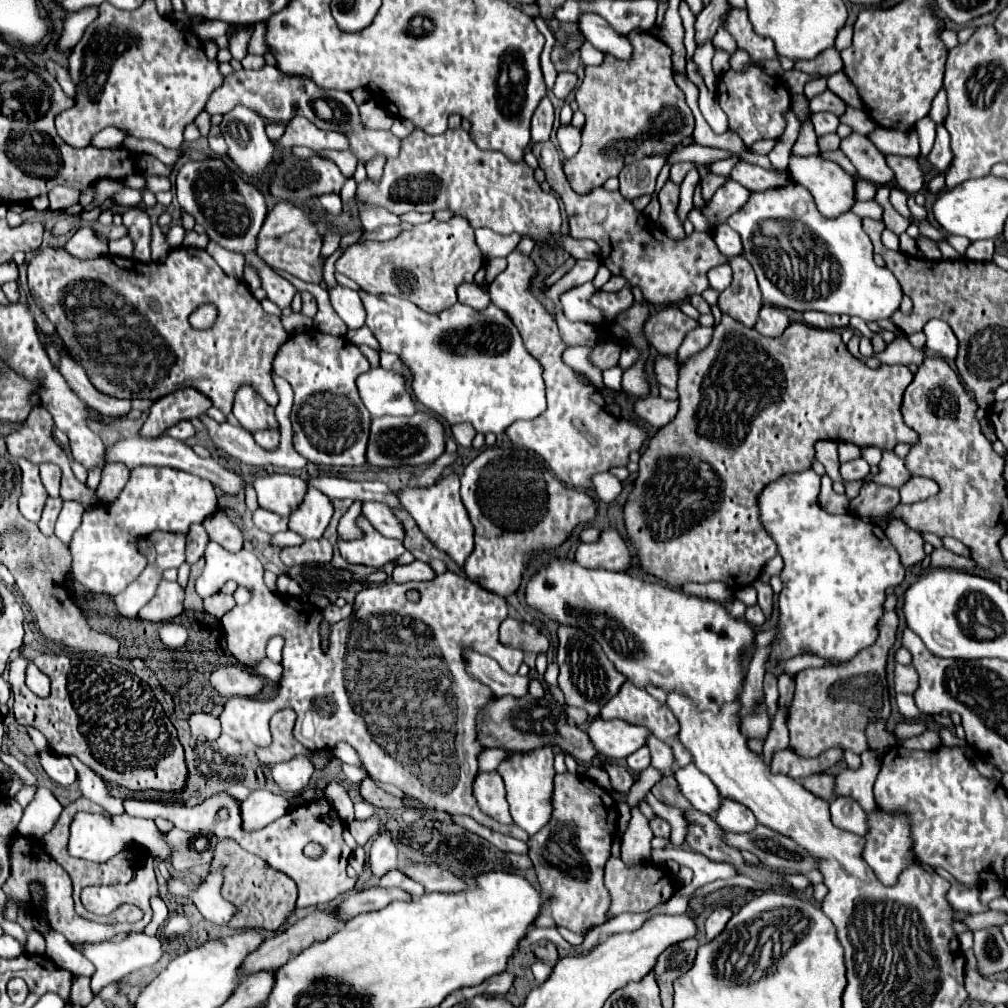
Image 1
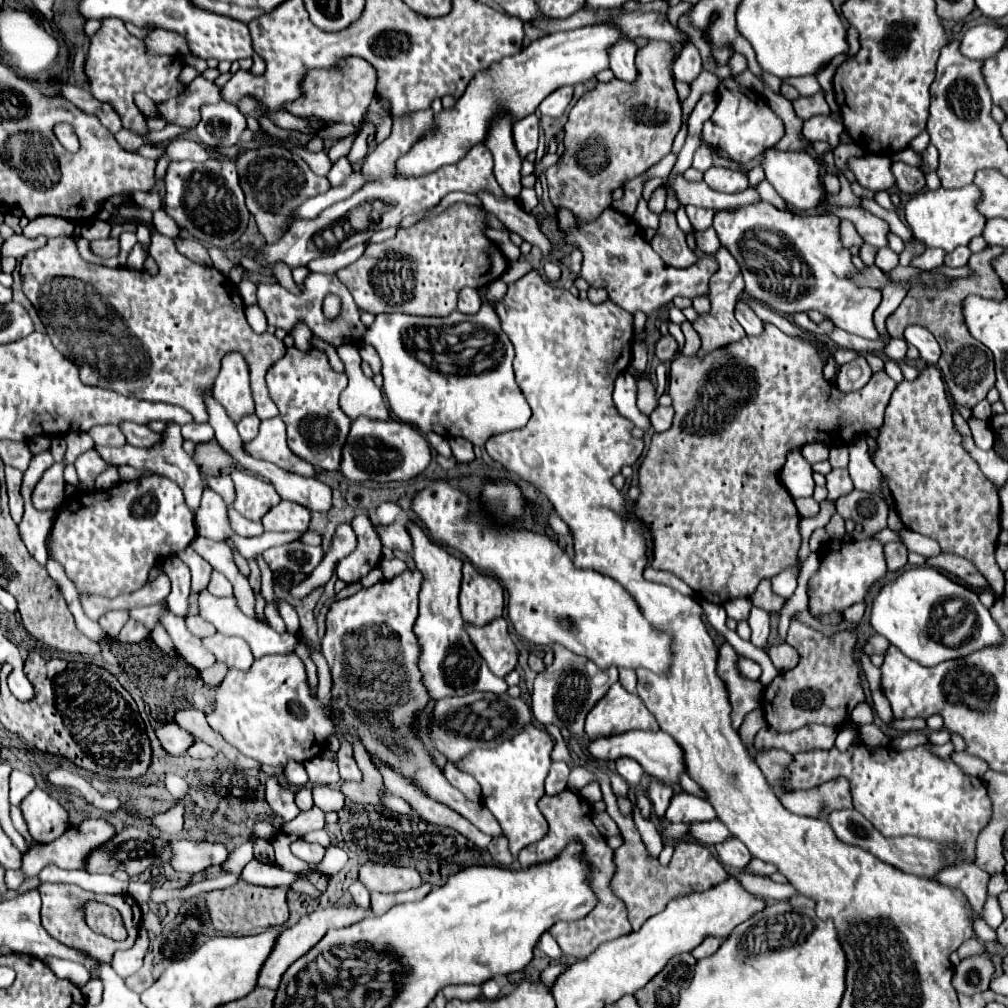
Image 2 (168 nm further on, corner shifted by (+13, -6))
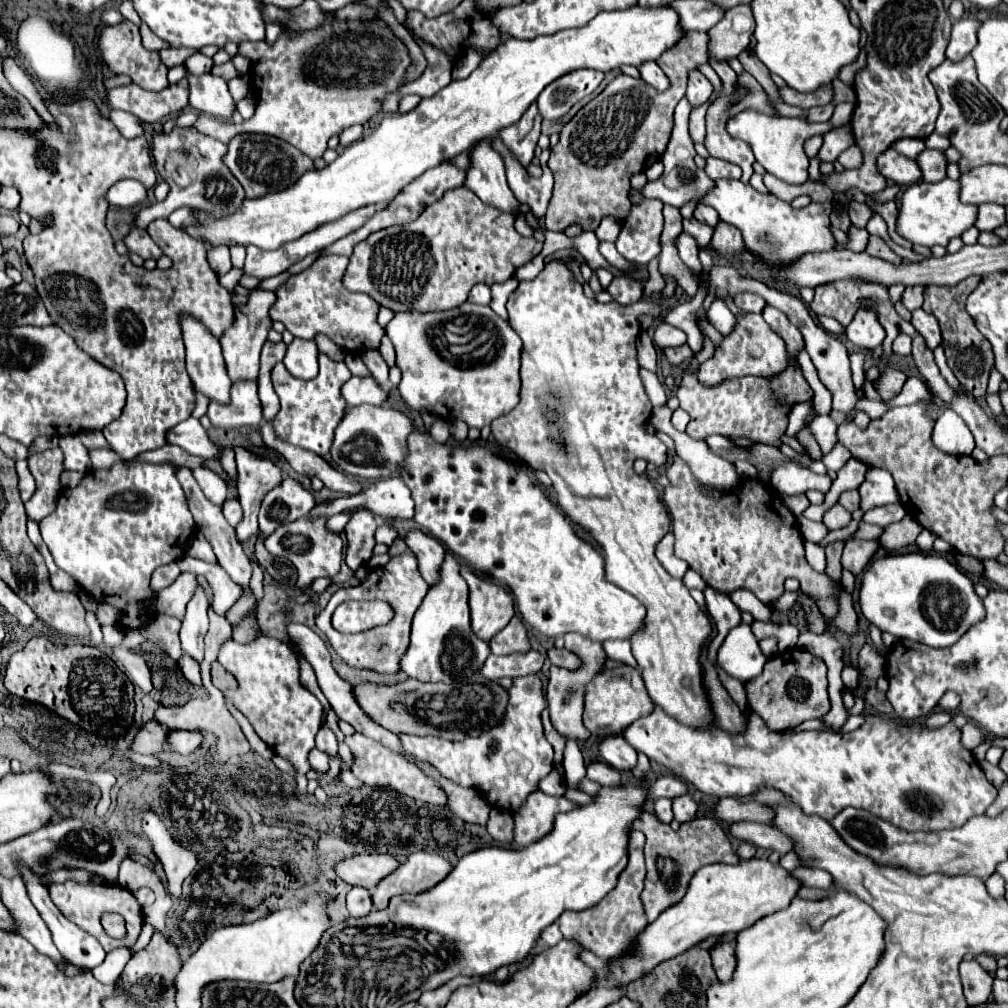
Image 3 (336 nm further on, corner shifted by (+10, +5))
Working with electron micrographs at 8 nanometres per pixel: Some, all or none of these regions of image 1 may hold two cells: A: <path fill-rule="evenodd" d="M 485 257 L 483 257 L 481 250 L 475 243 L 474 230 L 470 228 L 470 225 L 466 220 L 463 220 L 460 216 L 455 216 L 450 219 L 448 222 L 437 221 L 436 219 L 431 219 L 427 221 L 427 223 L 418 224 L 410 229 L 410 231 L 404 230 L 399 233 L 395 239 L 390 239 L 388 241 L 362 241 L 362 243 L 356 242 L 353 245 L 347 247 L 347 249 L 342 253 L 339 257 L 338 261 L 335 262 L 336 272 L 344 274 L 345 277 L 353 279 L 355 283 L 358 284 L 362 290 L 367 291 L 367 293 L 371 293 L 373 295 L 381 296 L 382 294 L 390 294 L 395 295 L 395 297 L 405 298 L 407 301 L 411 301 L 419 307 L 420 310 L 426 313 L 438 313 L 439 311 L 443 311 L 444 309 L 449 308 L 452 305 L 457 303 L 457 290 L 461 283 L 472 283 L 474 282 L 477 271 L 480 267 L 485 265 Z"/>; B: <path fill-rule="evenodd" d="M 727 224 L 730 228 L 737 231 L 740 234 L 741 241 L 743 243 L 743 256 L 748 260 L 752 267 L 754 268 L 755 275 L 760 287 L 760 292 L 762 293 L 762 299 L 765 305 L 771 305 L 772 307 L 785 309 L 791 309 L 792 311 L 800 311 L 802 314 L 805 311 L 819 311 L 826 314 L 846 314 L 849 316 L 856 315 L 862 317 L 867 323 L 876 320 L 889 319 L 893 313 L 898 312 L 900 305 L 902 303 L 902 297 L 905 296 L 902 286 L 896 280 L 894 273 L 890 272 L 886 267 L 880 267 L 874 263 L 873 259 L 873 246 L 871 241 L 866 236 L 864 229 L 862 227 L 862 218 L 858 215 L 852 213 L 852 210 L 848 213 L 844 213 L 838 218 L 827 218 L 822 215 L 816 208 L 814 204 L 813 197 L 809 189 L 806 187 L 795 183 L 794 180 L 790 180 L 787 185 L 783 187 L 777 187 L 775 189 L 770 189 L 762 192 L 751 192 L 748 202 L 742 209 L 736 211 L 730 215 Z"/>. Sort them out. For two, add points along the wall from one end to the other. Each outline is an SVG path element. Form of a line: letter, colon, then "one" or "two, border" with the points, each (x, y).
A: one
B: one

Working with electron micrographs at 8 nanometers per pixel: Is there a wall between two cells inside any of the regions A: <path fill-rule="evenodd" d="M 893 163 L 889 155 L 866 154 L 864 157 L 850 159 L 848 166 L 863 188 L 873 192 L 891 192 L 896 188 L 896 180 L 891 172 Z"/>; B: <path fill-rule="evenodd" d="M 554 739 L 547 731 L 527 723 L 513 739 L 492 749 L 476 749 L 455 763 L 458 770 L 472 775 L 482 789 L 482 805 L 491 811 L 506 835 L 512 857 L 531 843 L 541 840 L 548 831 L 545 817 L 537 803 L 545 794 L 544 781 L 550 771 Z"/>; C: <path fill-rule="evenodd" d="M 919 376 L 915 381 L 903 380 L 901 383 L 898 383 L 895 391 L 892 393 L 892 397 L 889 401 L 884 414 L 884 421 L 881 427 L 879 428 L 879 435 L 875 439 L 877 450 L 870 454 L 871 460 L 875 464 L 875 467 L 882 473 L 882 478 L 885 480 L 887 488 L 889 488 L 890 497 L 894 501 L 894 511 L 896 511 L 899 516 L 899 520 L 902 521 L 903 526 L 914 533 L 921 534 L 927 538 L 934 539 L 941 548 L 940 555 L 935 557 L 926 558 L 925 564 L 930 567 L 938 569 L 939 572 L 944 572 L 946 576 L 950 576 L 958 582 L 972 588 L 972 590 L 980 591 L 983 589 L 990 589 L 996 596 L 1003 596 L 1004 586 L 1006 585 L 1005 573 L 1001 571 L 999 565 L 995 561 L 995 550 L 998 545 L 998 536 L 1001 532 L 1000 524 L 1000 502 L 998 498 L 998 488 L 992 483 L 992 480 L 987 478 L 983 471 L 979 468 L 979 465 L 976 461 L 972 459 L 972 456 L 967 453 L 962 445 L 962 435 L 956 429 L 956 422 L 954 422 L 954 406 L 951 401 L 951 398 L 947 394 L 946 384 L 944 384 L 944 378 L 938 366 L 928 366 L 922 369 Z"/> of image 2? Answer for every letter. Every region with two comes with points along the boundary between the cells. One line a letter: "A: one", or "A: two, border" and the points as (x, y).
A: one
B: one
C: two, border (942, 552), (967, 558), (986, 579), (990, 588)

